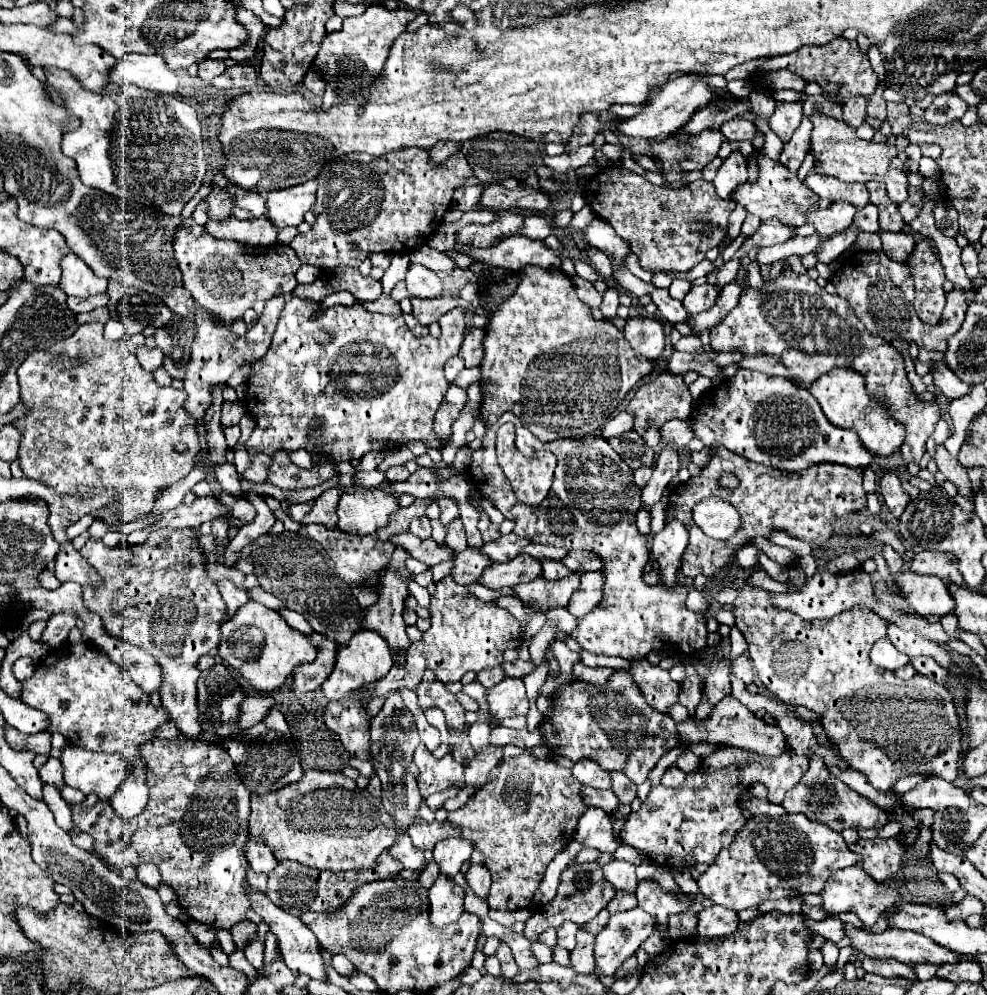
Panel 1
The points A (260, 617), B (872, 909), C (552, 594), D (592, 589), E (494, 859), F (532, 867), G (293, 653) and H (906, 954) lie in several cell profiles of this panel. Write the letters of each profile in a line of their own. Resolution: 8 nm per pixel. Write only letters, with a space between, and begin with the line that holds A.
A G
B
C
D
E F
H

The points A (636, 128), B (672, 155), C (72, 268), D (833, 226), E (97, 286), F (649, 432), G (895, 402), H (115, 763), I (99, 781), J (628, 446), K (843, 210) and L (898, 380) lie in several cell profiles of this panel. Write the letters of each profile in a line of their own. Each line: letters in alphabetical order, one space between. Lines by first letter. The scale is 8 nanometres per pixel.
A
B
C E
D K
F
G L
H I
J

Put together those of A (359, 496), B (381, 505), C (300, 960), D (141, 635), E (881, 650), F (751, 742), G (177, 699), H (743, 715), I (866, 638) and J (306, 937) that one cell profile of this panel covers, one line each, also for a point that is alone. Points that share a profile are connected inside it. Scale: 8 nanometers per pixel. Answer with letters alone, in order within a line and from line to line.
A B
C J
D G
E
F H
I

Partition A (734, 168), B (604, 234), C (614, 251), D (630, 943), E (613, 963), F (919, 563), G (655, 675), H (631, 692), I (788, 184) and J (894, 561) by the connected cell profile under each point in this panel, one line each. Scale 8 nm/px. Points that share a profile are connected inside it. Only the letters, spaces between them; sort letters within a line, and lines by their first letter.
A
B C
D E
F
G
H
I
J

